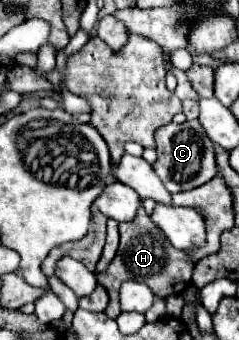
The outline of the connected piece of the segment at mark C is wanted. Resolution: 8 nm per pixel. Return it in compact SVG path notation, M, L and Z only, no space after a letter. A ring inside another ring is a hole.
M197 119L185 121L181 125L169 123L165 127L159 127L159 131L155 133L155 141L157 141L159 151L157 151L157 161L153 163L153 167L169 193L201 187L203 183L207 183L215 177L215 173L217 173L215 145L211 143L211 139L207 139L207 133L203 131L203 127Z

